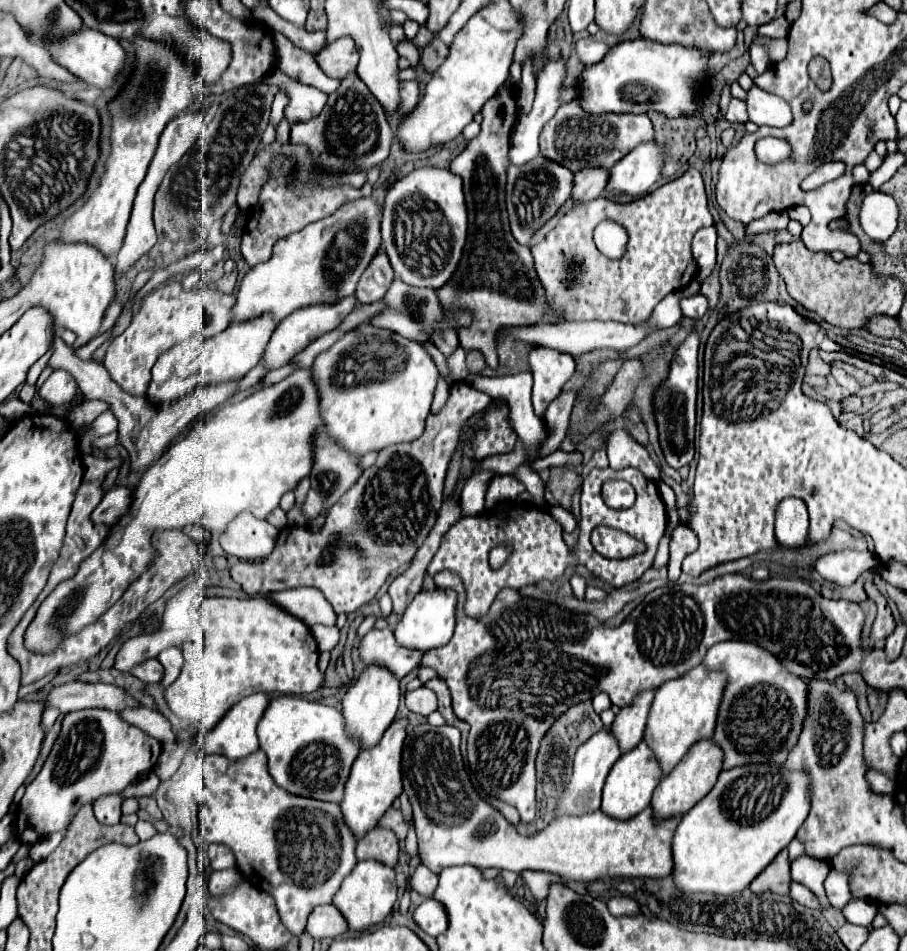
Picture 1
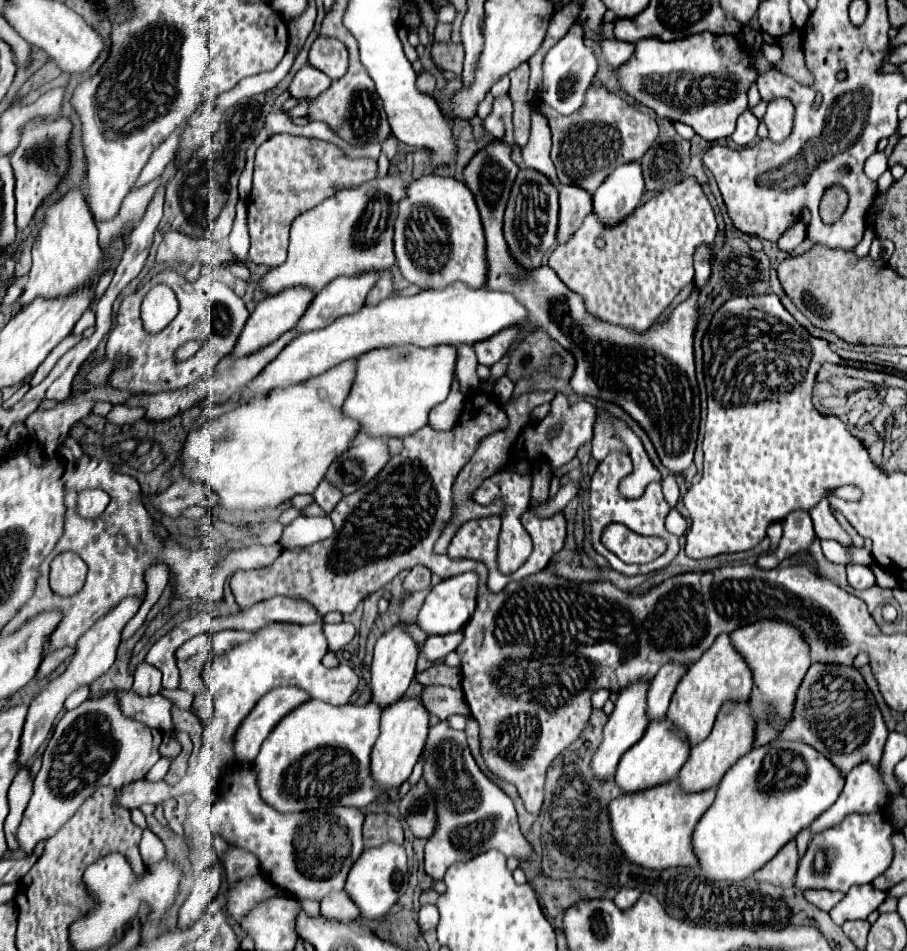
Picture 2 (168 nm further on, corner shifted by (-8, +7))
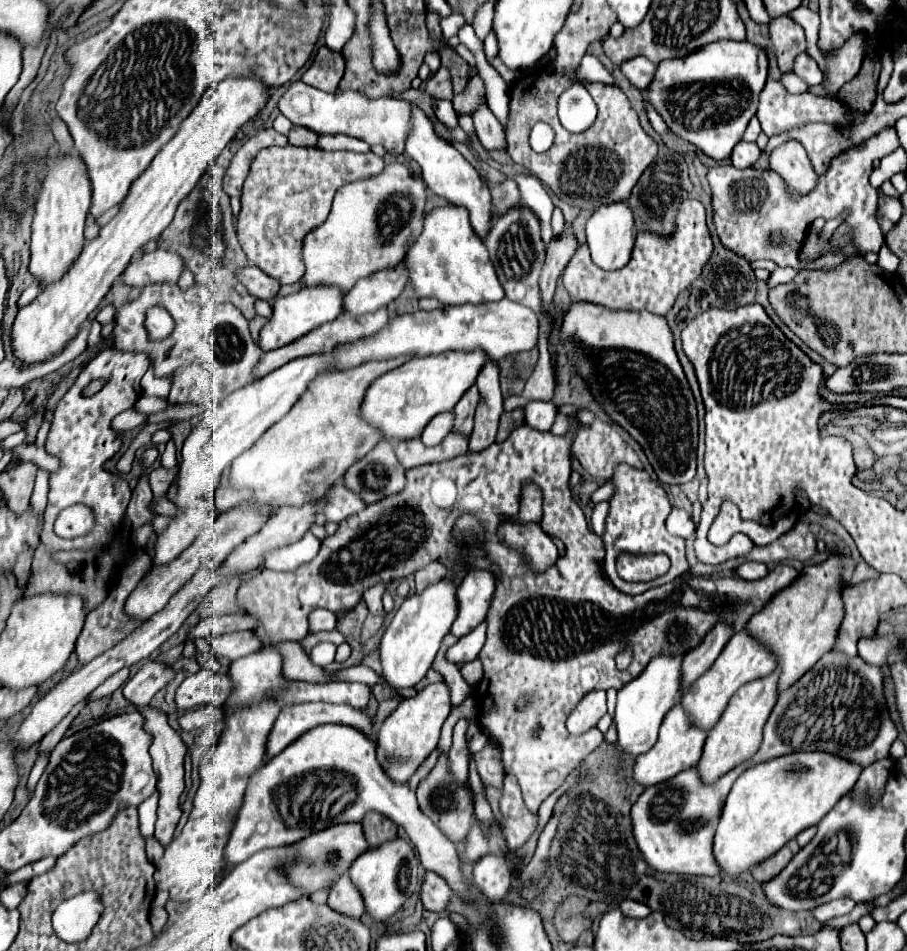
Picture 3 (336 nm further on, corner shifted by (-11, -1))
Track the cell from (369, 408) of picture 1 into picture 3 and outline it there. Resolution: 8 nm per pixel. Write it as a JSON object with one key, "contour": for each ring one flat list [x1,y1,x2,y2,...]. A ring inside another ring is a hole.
{"contour":[[449,350,443,354,411,358,409,362,383,374,369,386,361,406,361,414,369,424,385,432,385,438,391,442,417,438,433,416,453,410,461,394,465,394,465,390,475,384,477,374,485,366,485,362,487,356,483,354,483,350]]}

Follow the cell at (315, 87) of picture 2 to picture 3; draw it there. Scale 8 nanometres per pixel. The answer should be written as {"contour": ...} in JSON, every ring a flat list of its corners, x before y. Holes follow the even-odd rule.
{"contour":[[291,82,279,100,279,110,295,126,315,130,315,134,345,134,367,144,381,144,387,152,403,154,407,134,411,132,411,106,397,98,367,98,347,90,347,94,327,94,305,82]]}

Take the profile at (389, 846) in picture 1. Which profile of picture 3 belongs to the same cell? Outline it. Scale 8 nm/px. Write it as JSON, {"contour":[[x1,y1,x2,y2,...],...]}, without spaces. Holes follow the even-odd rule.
{"contour":[[367,812,363,816,363,832,369,846,381,846,383,842,397,838,397,824,379,812]]}

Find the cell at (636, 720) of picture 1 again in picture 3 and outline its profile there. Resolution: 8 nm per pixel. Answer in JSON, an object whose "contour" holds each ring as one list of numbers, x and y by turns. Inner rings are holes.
{"contour":[[727,624,713,626,711,634,707,634,707,638,703,638,703,642,695,646,695,650,687,652,683,660,683,688,687,688,717,660,717,654,721,654,721,650,725,648,731,636,733,636,731,626]]}

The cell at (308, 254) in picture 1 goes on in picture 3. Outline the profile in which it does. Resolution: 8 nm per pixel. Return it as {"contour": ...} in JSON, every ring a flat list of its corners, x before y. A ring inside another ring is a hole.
{"contour":[[393,162,371,180,359,180,337,190,327,220,305,236,303,286,335,284,341,290,351,290,357,280,397,266,407,246,419,236,425,212,425,184,419,176,411,174,405,164]]}

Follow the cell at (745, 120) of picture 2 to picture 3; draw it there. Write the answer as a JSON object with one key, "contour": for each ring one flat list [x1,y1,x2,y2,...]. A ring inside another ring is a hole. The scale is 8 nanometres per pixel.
{"contour":[[739,142,735,148,733,148,733,154,731,154,731,162,735,168,753,168,753,164,759,160,759,154,761,150,757,148,757,144,753,142]]}

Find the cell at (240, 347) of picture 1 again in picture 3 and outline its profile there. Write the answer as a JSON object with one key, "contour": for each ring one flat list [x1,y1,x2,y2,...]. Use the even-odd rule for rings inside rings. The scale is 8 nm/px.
{"contour":[[333,284,305,286,297,294,277,298,273,304,273,316,261,330,261,348,265,352,269,352,269,350,275,350,279,346,287,346,291,342,295,342,297,338,301,338,303,334,311,332,313,328,335,320,339,314,345,312,343,298,345,298,345,292,337,290,337,286,333,286]]}

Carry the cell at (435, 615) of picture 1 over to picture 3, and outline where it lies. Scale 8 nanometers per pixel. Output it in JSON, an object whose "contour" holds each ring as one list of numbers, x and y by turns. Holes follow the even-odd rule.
{"contour":[[469,570,457,590,459,614,451,626,451,634,461,638,477,628,491,606,495,592,495,576,489,570]]}

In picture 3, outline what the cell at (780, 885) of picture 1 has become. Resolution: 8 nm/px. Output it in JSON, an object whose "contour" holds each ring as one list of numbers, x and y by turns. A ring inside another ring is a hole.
{"contour":[[793,838,793,840,787,842,779,852,775,852,771,858,759,862,759,866,755,866,755,868,751,870,753,878,755,878,757,882,765,882,767,878,773,878,775,874,779,874,779,870,783,870,783,866,787,866,787,862,797,854,797,850,799,850,799,846,797,846,797,842,795,842,795,838]]}

